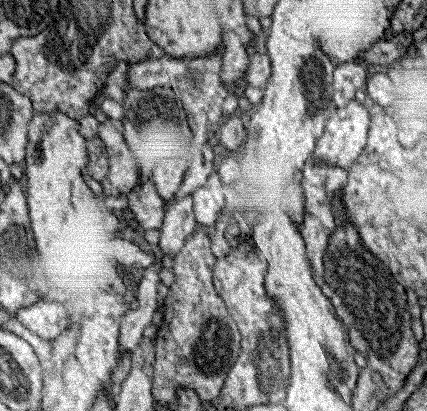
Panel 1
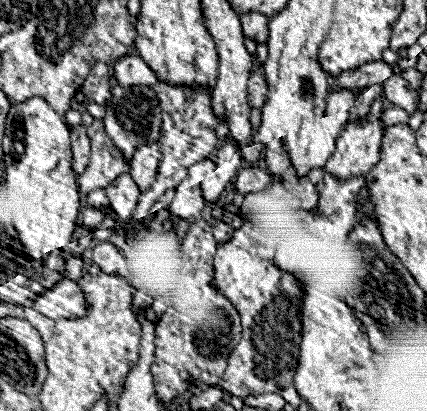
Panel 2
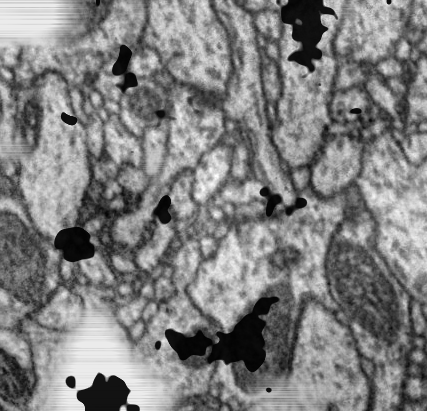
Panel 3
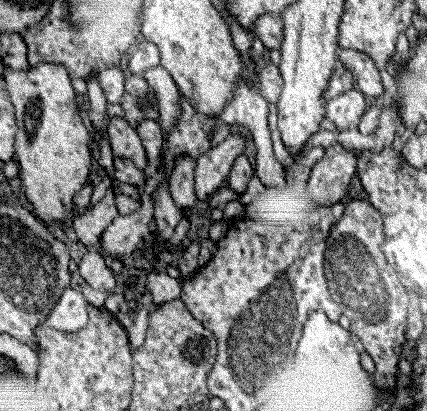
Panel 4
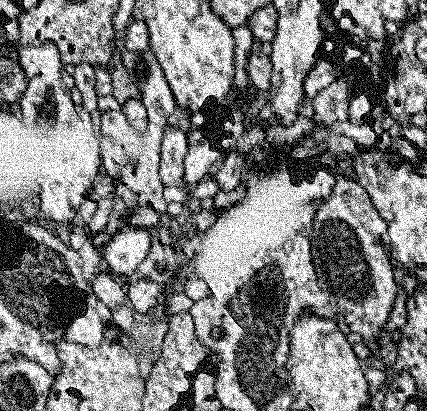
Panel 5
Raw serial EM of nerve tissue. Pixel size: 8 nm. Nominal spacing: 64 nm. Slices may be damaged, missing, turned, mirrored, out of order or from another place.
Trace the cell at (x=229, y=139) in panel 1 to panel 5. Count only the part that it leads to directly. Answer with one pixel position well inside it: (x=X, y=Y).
(x=230, y=178)

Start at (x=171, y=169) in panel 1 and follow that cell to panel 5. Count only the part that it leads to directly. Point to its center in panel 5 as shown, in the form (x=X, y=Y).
(x=135, y=109)

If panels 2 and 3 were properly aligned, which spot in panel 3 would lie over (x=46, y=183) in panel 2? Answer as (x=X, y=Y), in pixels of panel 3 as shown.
(x=58, y=175)

